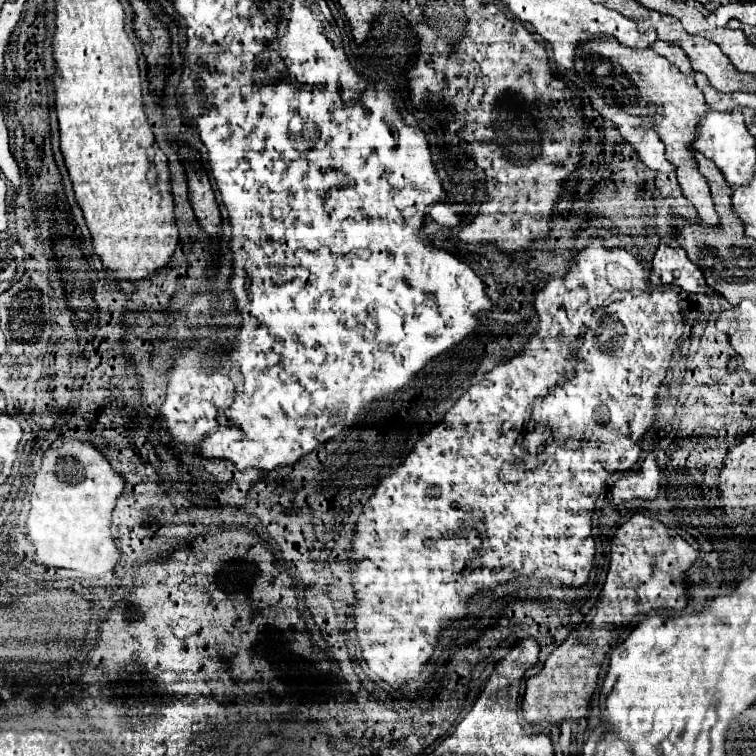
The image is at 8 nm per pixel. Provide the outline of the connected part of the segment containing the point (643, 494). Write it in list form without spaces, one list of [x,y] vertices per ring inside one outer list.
[[[651,452],[651,454],[647,454],[647,458],[637,474],[625,476],[615,482],[615,486],[611,488],[611,494],[613,494],[615,506],[619,506],[633,498],[653,500],[657,496],[657,490],[659,490],[659,468],[657,468],[655,456]]]

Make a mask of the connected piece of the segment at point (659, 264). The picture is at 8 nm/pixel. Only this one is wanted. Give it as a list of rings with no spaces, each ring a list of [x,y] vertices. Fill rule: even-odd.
[[[661,244],[653,258],[651,284],[665,286],[673,284],[693,294],[713,294],[707,286],[703,272],[687,258],[683,248],[675,248],[669,244]]]

